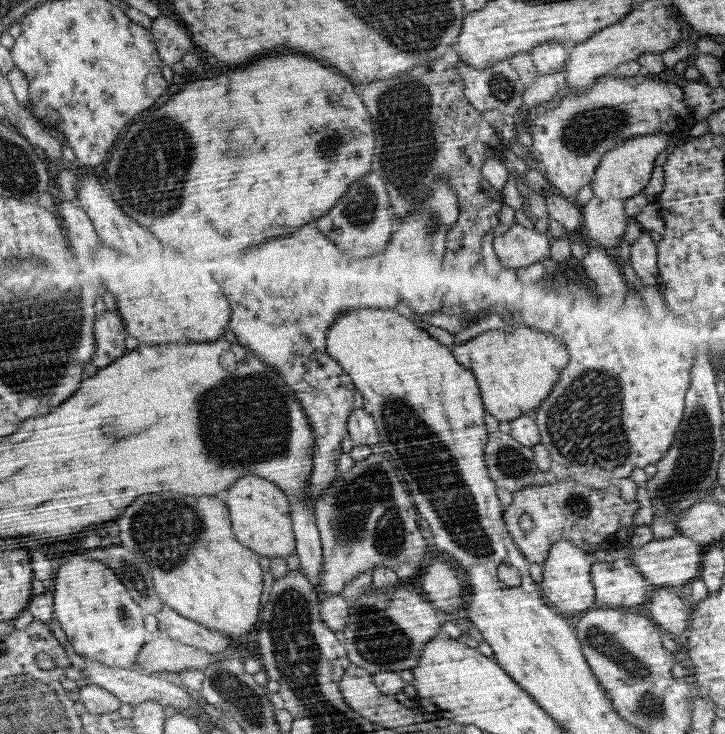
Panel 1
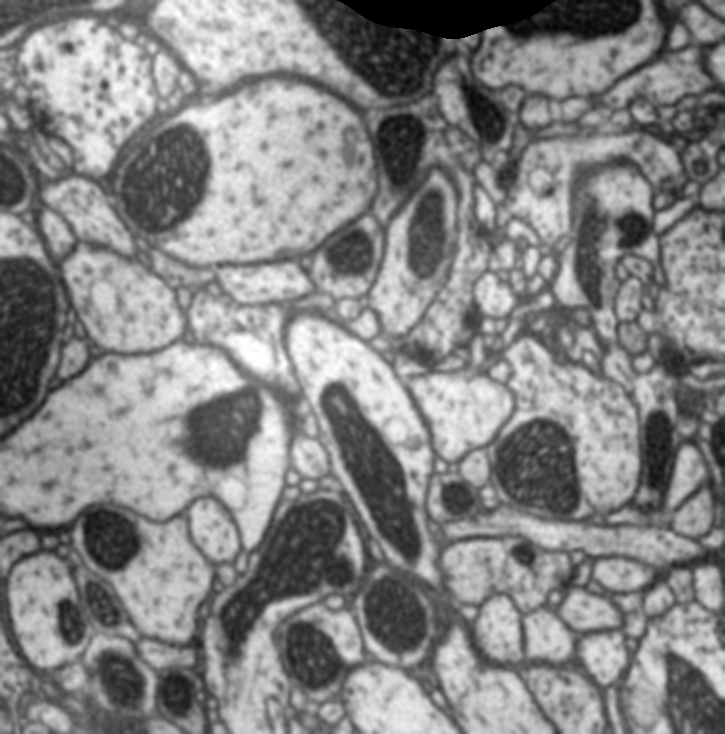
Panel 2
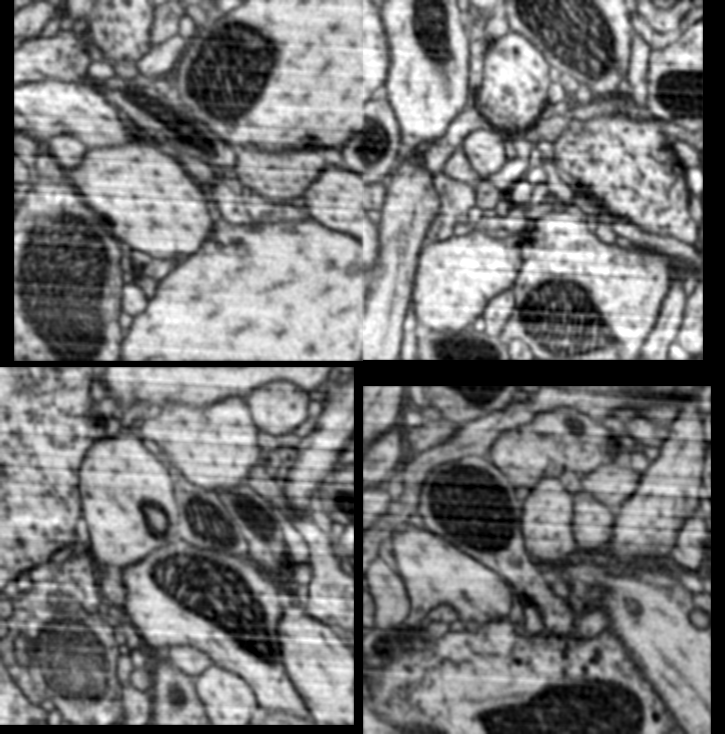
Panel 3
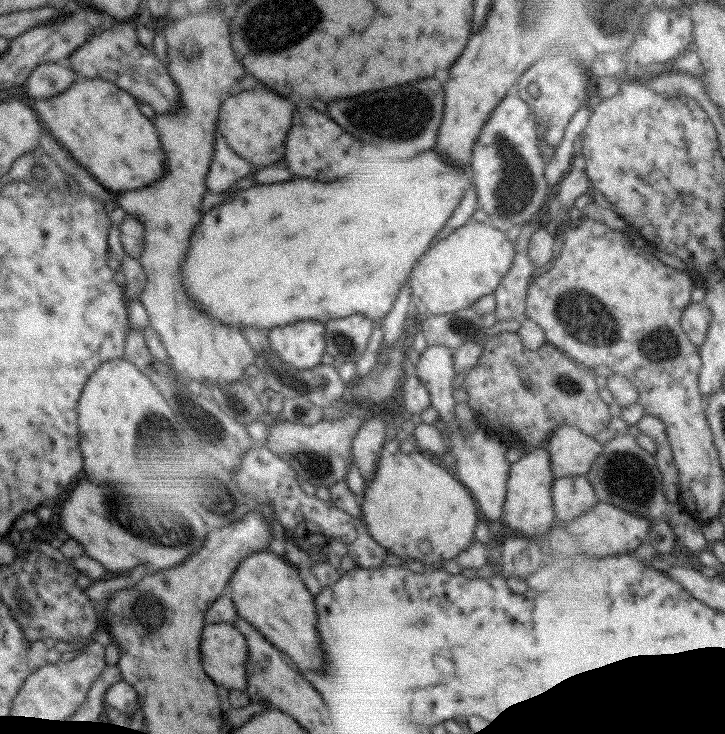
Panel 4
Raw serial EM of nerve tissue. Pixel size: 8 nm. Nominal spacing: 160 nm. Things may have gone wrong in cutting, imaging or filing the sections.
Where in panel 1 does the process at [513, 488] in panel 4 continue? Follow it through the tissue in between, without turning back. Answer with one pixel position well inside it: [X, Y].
[566, 585]

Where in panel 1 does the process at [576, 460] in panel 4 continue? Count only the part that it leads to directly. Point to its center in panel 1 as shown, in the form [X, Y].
[673, 563]

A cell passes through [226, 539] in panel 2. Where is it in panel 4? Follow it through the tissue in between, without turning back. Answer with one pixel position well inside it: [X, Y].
[301, 346]

